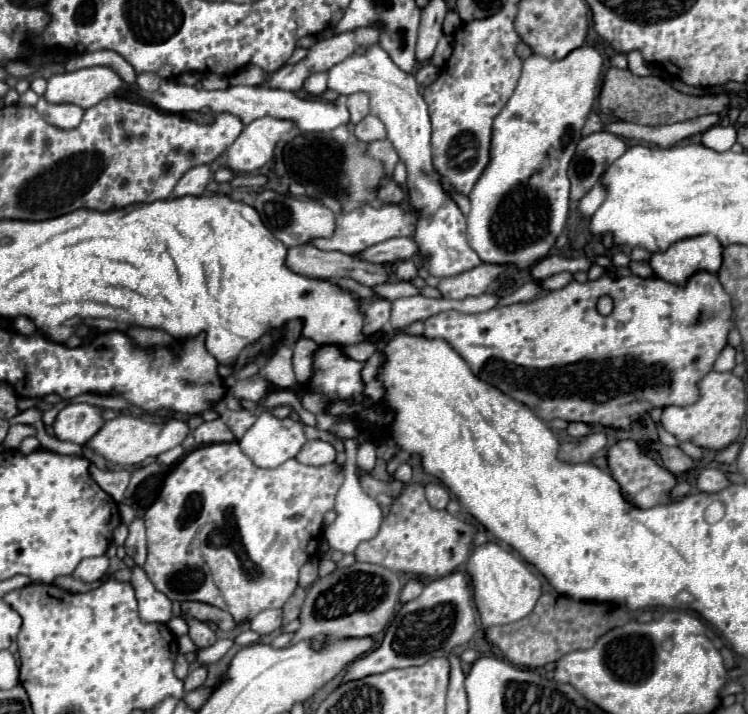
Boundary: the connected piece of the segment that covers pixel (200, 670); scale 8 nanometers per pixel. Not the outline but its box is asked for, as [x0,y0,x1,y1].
[183,667,207,693]

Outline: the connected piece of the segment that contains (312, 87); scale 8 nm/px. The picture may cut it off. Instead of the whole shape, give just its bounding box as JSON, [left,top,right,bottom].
[305,73,327,95]

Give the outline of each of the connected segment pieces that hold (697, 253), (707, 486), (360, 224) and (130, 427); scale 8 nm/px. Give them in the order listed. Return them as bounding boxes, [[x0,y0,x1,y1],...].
[[649,235,723,285],[697,469,731,493],[311,205,419,253],[87,415,189,465]]

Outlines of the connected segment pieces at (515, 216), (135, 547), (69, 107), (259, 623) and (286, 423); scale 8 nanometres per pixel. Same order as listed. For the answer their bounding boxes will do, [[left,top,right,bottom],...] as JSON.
[[467,45,603,267],[125,519,147,567],[35,97,83,129],[249,609,283,635],[239,411,305,467]]

